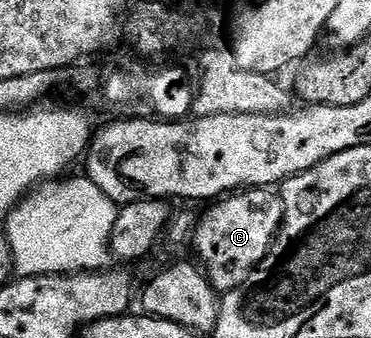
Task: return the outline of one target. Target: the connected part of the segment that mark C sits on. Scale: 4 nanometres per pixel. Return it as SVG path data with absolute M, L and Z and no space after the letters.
M250 187L245 191L235 192L225 199L219 200L202 217L202 222L193 230L194 245L198 248L197 260L204 266L204 272L209 277L211 284L219 294L228 293L231 289L242 285L247 281L250 274L257 269L260 262L266 258L270 252L270 247L282 228L282 211L284 201L277 192L266 187Z

